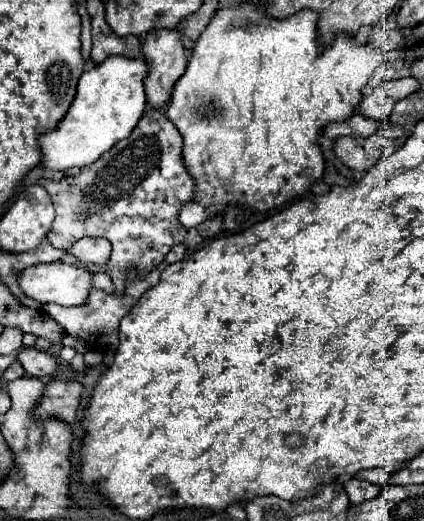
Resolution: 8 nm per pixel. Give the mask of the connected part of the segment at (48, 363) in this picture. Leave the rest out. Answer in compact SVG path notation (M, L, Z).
M22 348L16 358L22 362L26 374L34 378L50 378L60 366L50 352L44 352L38 348Z

